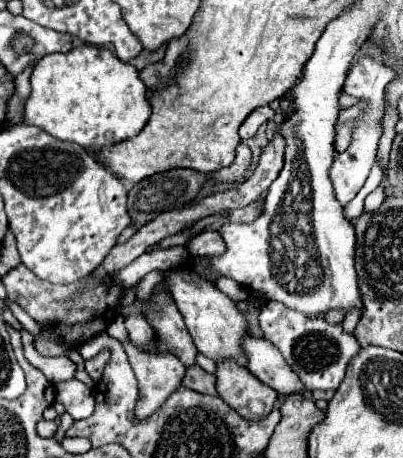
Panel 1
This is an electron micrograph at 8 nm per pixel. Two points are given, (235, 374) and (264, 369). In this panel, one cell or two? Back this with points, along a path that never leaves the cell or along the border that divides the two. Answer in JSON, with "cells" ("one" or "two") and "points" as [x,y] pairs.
{"cells":"two","points":[[246,367],[256,378],[259,378],[270,388],[273,388],[280,396]]}

